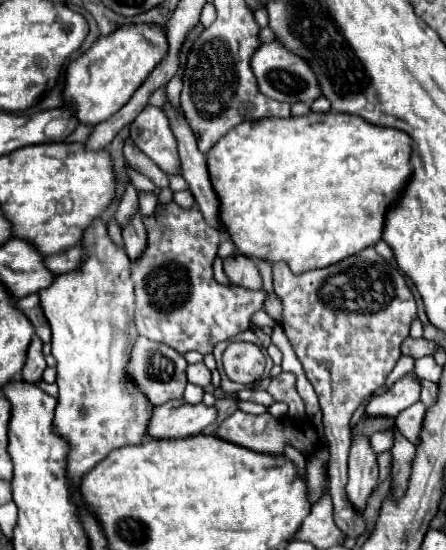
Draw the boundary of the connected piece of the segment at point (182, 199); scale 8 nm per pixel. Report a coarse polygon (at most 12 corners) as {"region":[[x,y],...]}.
{"region":[[189,190],[175,192],[173,201],[190,209],[195,199]]}

